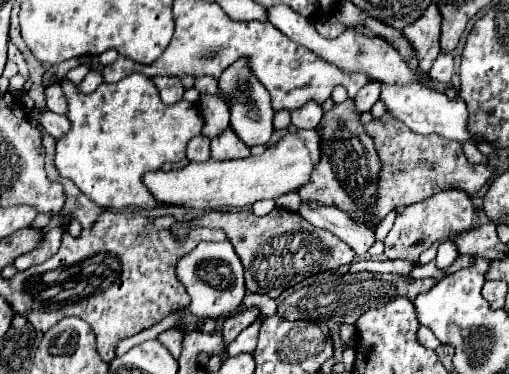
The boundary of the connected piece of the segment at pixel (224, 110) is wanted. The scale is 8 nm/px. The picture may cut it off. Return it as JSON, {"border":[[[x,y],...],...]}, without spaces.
{"border":[[[200,95],[198,109],[206,119],[202,135],[214,139],[228,127],[228,105],[218,95]]]}

